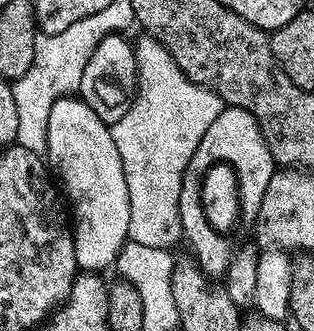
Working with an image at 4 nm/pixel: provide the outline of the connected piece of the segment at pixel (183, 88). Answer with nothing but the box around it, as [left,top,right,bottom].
[111,35,223,250]

